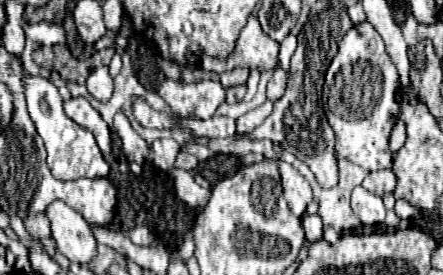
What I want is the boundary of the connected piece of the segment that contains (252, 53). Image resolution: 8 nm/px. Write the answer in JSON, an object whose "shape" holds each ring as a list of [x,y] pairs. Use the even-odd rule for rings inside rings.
{"shape":[[[256,16],[248,18],[248,24],[240,32],[234,52],[226,60],[214,60],[202,54],[202,68],[222,74],[234,68],[256,68],[256,70],[276,70],[278,68],[278,48],[268,34],[262,32]]]}

